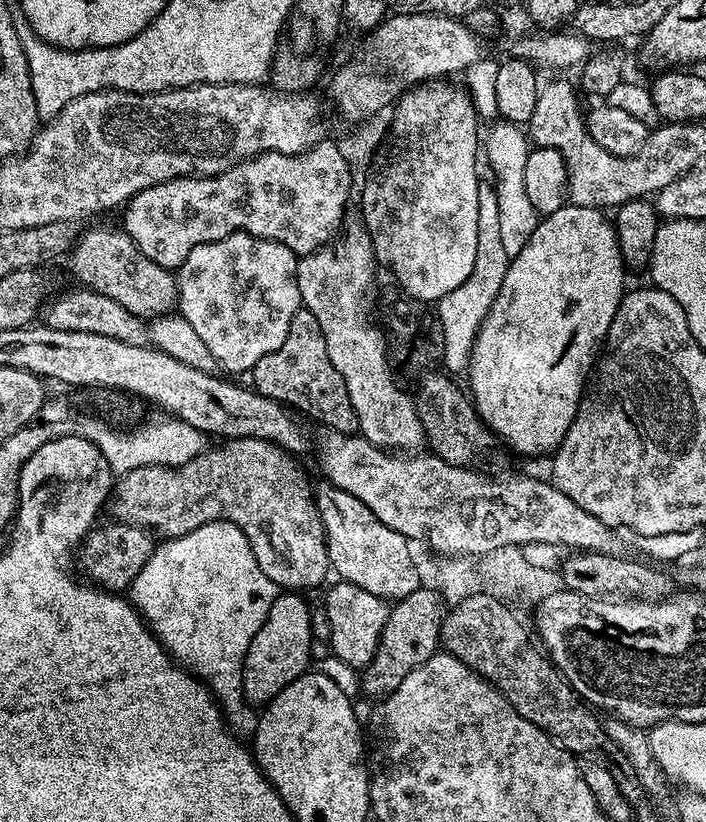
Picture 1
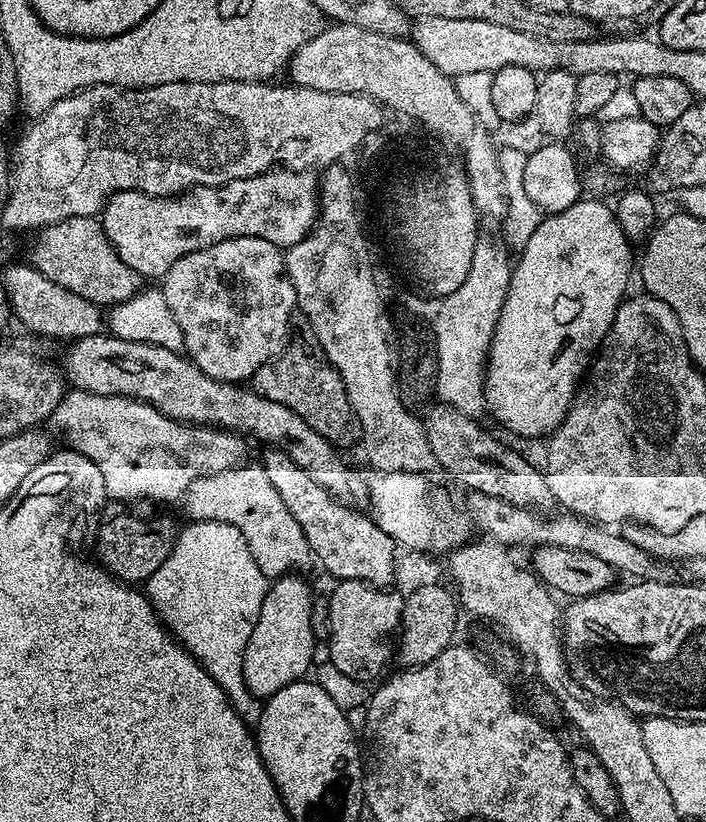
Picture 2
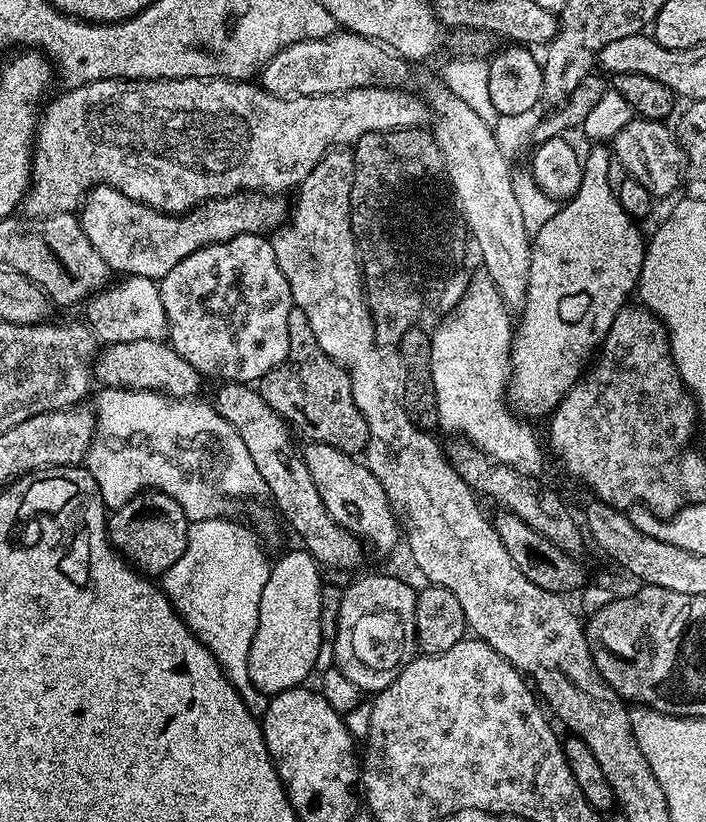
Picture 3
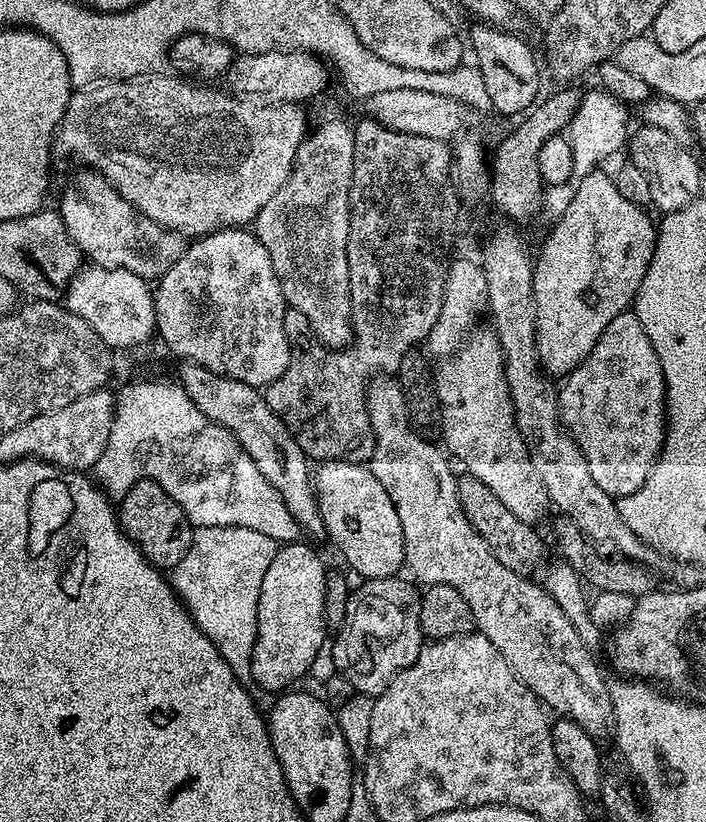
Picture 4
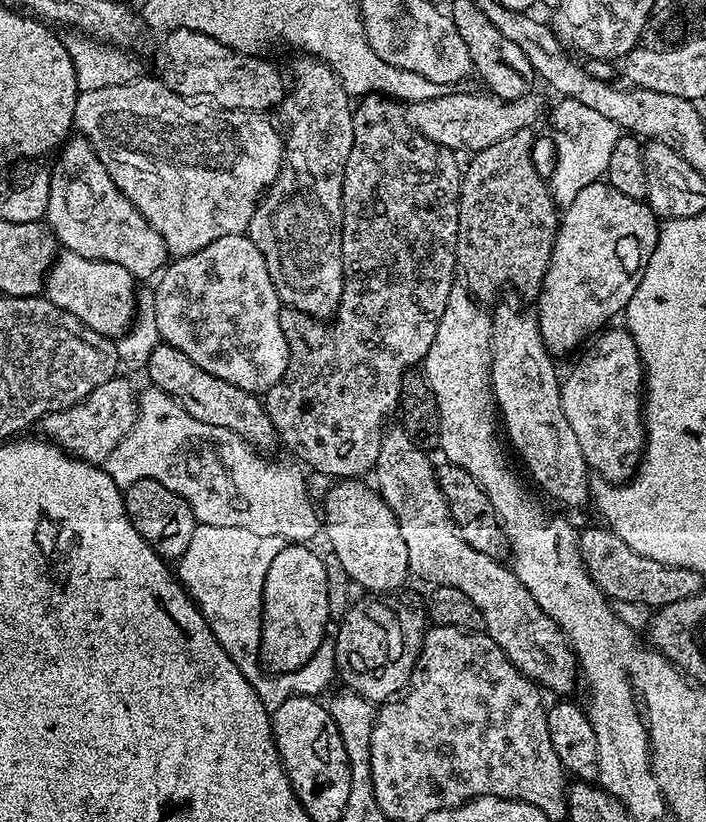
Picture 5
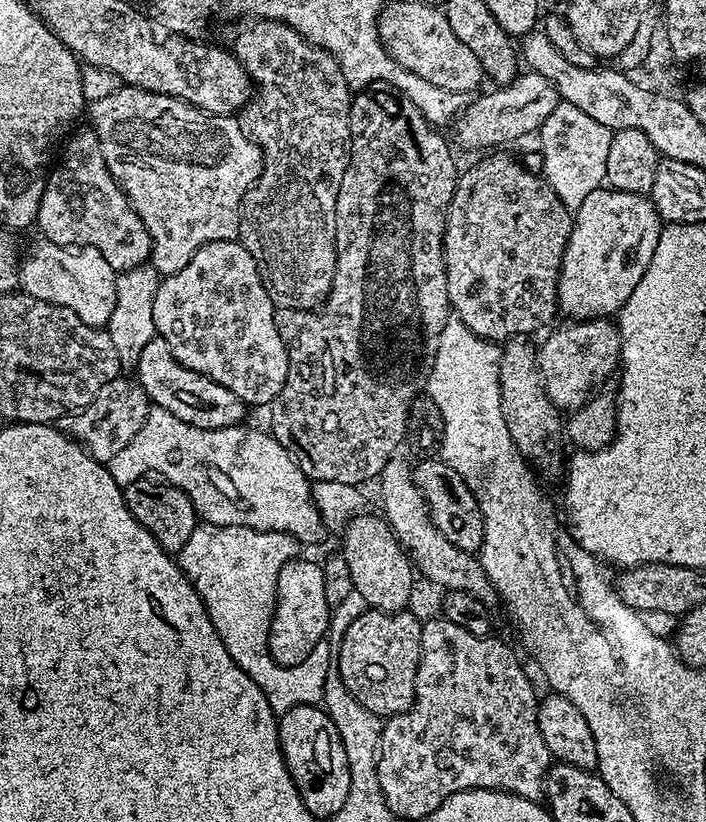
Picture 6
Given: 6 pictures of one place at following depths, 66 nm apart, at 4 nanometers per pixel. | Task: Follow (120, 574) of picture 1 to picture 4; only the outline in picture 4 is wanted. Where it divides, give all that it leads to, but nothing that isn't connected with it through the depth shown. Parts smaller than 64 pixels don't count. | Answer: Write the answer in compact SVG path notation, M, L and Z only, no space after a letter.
M139 480L130 486L124 499L118 504L118 519L120 530L131 538L140 551L154 567L161 570L171 570L182 562L186 550L190 550L190 542L194 527L187 520L182 507L158 482L153 480Z

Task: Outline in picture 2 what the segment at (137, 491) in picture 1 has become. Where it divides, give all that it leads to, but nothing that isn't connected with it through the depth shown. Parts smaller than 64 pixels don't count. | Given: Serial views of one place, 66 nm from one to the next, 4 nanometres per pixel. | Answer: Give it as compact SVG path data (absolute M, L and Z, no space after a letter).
M241 462L235 468L199 476L183 494L184 512L188 515L187 519L192 522L217 520L242 530L242 534L250 546L250 554L254 554L254 558L258 562L258 570L262 570L262 574L269 578L287 576L293 570L300 570L300 567L310 560L306 534L302 532L302 526L296 521L294 514L290 514L290 510L286 508L286 502L282 502L282 494L278 494L274 482L270 482L263 466L259 463L248 463Z

